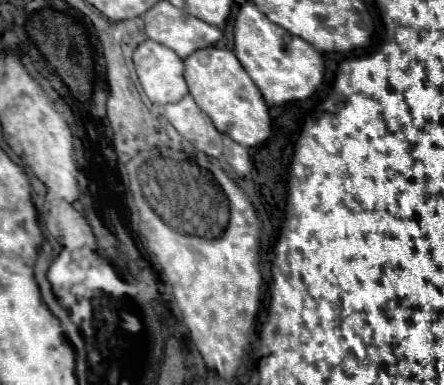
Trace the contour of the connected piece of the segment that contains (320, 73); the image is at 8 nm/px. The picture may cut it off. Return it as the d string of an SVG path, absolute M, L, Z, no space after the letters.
M244 3L234 21L234 55L262 91L268 105L302 101L316 93L324 79L324 57L304 39L272 23L254 3Z

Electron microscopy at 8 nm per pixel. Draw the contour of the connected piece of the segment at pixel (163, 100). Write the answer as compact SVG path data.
M146 39L134 51L134 65L136 65L140 85L152 103L160 103L160 105L176 103L188 93L188 87L186 87L186 81L182 75L182 71L184 71L182 59L176 53L172 53L172 49L168 49L166 45L160 45L152 39Z

